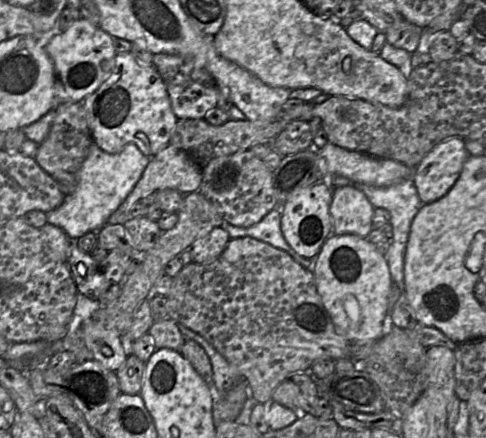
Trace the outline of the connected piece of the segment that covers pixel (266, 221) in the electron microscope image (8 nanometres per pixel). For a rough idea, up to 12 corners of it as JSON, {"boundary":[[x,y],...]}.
{"boundary":[[281,205],[260,222],[240,228],[224,223],[230,239],[249,237],[288,253],[313,273],[314,259],[297,254],[281,231]]}

